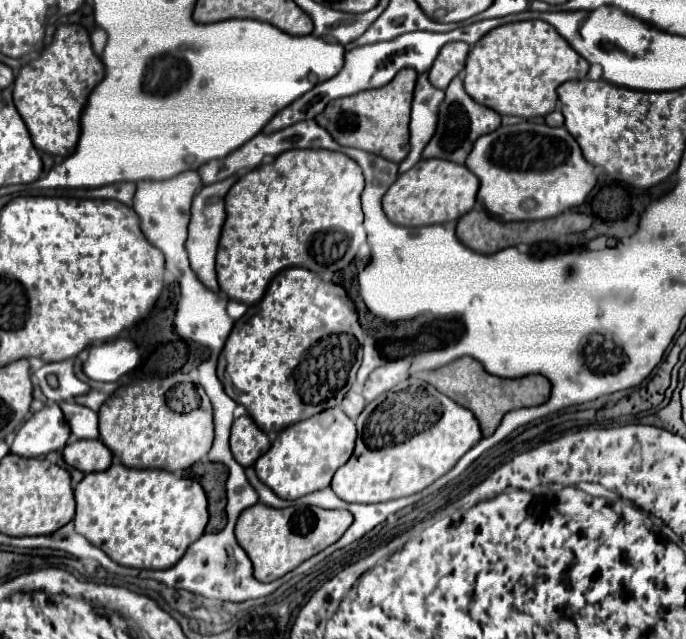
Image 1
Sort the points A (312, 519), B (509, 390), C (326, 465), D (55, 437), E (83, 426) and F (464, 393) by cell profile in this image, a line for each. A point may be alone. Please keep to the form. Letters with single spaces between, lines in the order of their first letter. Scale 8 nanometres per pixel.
A
B F
C
D
E

